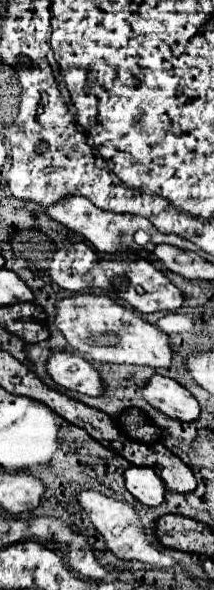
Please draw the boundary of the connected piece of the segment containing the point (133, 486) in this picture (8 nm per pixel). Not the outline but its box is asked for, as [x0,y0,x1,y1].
[123,466,165,506]

